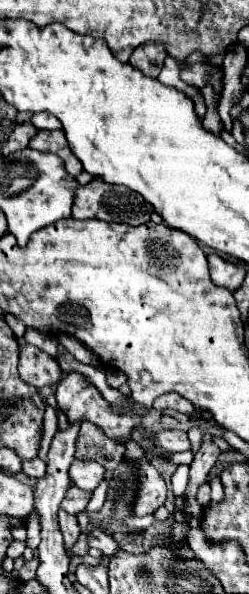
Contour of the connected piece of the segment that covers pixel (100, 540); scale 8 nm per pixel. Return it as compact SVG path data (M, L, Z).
M94 529L88 535L88 545L100 549L104 553L104 557L112 557L112 555L116 555L120 551L120 545L114 541L114 537L106 535L102 529Z

